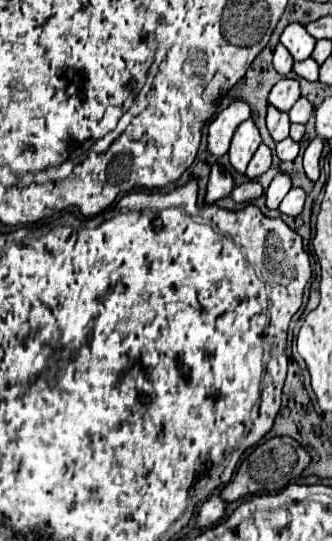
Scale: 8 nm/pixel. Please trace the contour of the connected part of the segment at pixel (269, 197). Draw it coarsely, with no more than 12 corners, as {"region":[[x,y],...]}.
{"region":[[279,172],[265,192],[265,206],[277,210],[291,190],[289,174]]}

